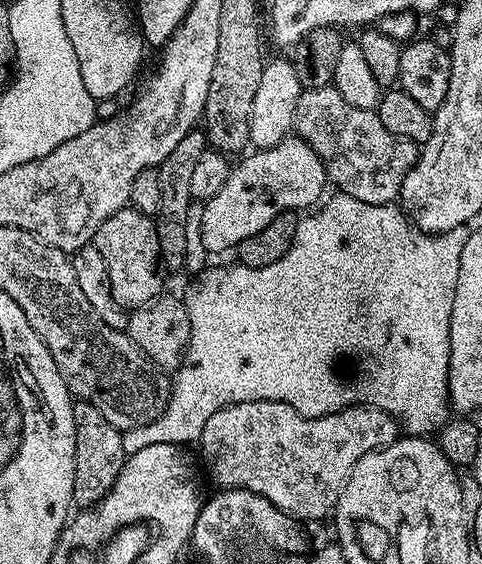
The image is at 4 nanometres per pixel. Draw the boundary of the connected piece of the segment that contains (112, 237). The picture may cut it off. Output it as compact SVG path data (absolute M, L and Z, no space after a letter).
M130 206L117 210L117 214L109 214L109 218L97 226L93 243L97 250L101 250L101 258L105 258L109 286L113 286L113 298L117 298L117 306L134 310L156 300L164 291L165 272L159 259L159 239L152 217Z

